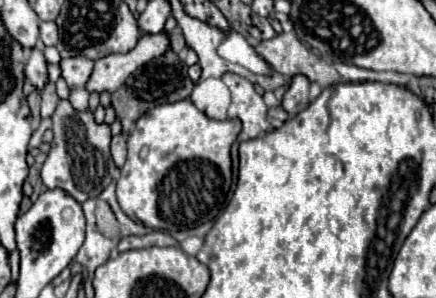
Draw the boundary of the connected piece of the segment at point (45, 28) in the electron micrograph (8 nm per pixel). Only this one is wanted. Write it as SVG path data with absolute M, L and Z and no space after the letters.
M42 22L40 24L40 40L44 46L56 46L58 42L58 28L54 22Z

